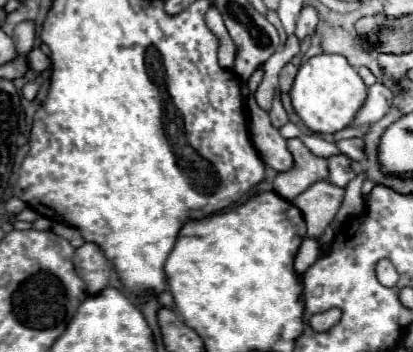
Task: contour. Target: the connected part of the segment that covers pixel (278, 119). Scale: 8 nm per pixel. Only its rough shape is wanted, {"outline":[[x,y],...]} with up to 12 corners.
{"outline":[[280,89],[274,95],[270,121],[276,129],[288,123],[288,113],[280,101]]}

